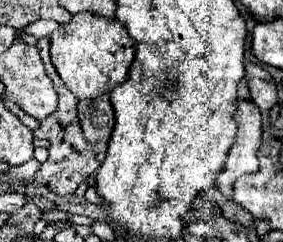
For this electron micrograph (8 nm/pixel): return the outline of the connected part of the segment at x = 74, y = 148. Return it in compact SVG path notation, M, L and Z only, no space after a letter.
M40 38L38 40L38 52L40 52L40 58L44 62L44 68L46 68L46 74L50 76L50 80L54 82L54 90L58 92L58 108L46 118L40 122L40 126L36 130L32 130L34 138L44 138L50 142L50 148L48 148L48 160L40 166L38 174L36 174L36 182L46 186L50 192L54 192L56 196L68 196L72 194L84 180L86 176L92 176L96 174L96 170L102 166L104 158L106 158L106 148L108 148L108 142L94 142L94 144L88 144L82 130L80 130L80 120L78 120L78 110L76 110L76 98L70 90L66 90L64 82L60 80L60 76L56 74L54 66L52 66L52 60L50 60L50 38Z

